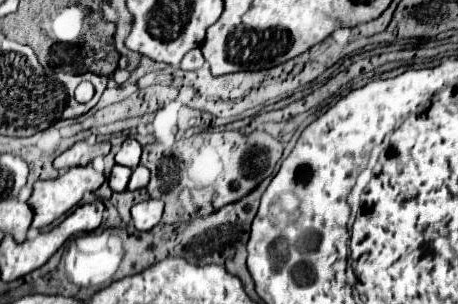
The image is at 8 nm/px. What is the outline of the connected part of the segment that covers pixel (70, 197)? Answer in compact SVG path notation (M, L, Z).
M90 164L88 166L76 166L76 168L70 168L66 174L58 176L56 180L38 180L34 184L34 192L28 200L28 206L32 208L34 212L34 222L32 226L34 228L44 228L44 226L50 226L54 220L58 220L62 214L70 212L74 206L78 206L78 202L82 200L84 192L96 192L102 184L104 184L104 174L102 172L96 172Z

